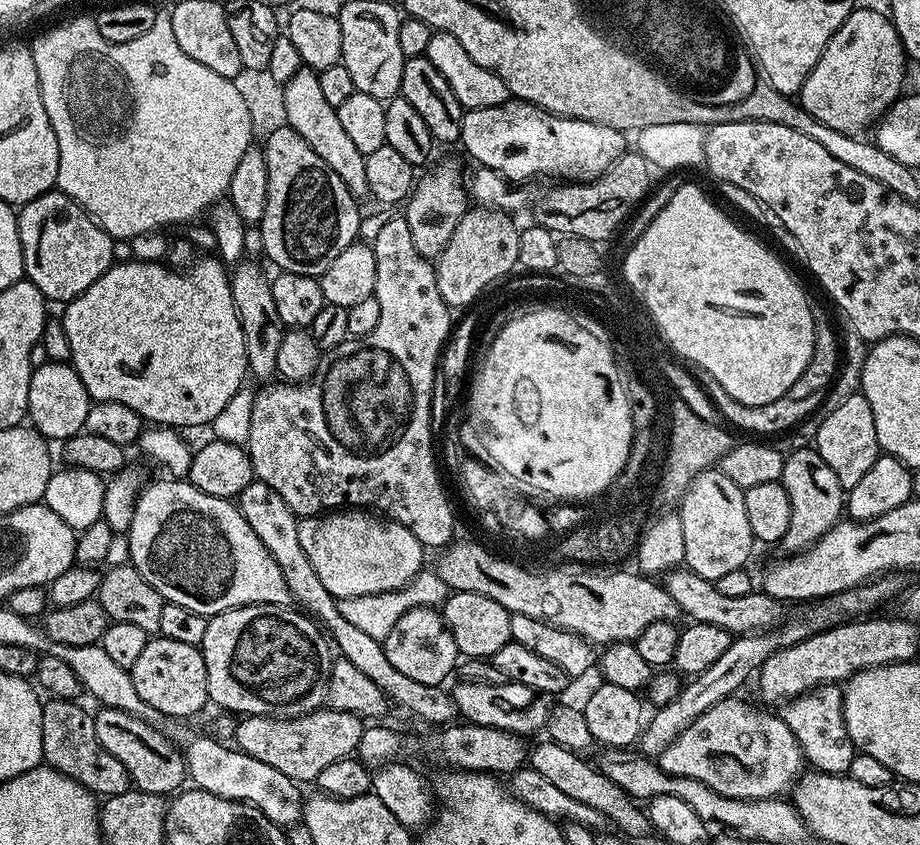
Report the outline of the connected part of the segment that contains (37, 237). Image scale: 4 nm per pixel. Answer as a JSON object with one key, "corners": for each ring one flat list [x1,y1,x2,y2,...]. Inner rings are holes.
{"corners":[[59,190,42,194,23,205,16,217,16,225,22,242,25,277,38,286,45,301,67,302,78,298,114,263,112,237,96,225,86,209]]}

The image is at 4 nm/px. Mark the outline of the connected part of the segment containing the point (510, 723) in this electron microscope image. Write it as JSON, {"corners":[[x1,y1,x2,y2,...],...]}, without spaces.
{"corners":[[468,680,457,688,453,687,451,694,457,713,469,724,515,732,525,738,531,737,531,732,536,732,539,728,549,727,554,704,553,701,548,701,551,699,547,695,535,692,530,686,511,682,499,683,479,684,476,680]]}

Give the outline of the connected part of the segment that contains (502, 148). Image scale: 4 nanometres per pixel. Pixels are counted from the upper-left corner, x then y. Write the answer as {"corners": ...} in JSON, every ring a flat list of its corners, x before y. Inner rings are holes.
{"corners":[[509,98,506,103,489,108,465,111,459,143,477,160,481,168,488,168,502,175,509,182,532,182,535,176,557,176,560,182,587,182,596,180,626,151,625,133,610,126,585,120,555,116,525,100]]}

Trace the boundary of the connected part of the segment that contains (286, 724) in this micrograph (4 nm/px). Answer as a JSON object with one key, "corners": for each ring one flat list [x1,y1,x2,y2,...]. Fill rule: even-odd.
{"corners":[[327,706,293,720,246,716,239,721,234,744,240,751,250,754,250,758,258,758,258,762,266,762,266,766,274,766,274,770,282,770,286,778,315,782,326,766,347,760,355,753,365,727,365,721,354,713,336,712]]}

